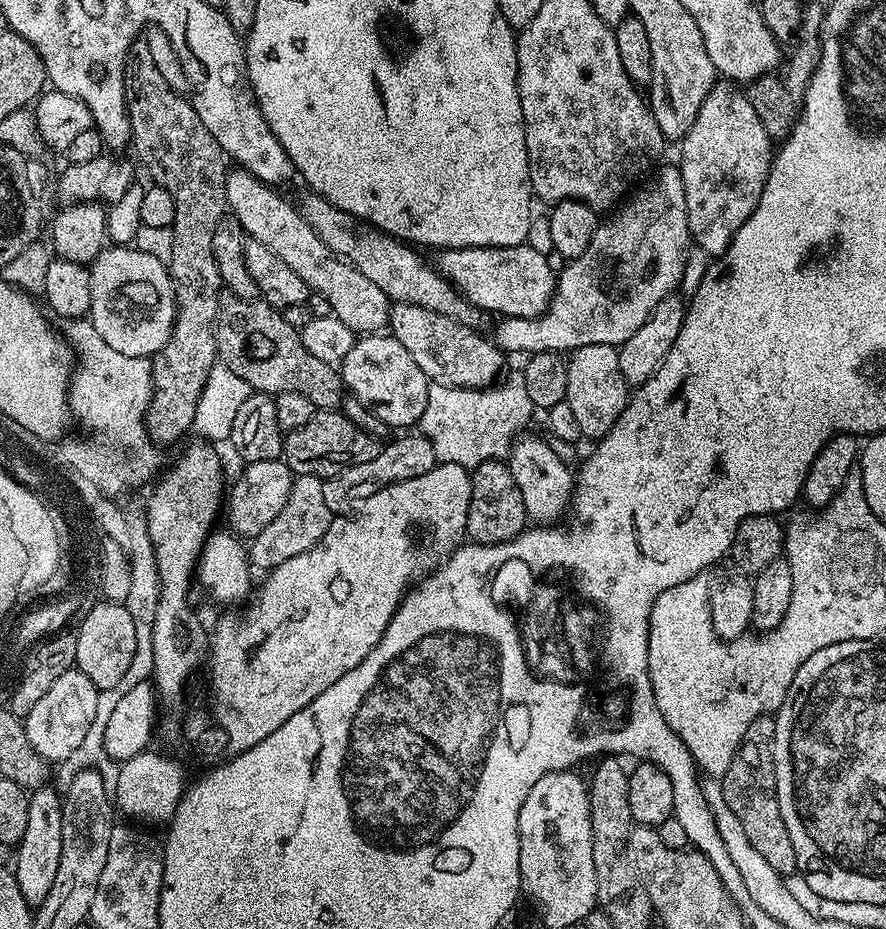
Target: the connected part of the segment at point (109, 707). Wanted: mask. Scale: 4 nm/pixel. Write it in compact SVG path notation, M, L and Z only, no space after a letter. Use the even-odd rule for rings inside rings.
M136 500L123 501L126 523L130 529L130 546L126 549L129 559L132 562L130 570L130 594L126 594L124 603L130 610L130 618L134 618L134 635L136 645L134 646L134 659L130 662L130 667L126 669L126 674L118 681L118 686L105 688L98 694L98 707L94 710L94 722L90 722L90 730L86 730L86 738L82 738L82 743L70 758L59 761L60 773L55 773L54 780L61 789L66 790L70 782L79 772L91 770L98 773L106 790L115 793L118 786L118 778L122 775L121 765L116 759L108 755L106 750L106 728L113 717L113 711L118 706L118 701L123 698L129 690L134 690L134 686L151 681L154 670L154 616L158 614L158 596L160 594L160 579L158 578L158 566L154 558L154 546L150 542L148 533L148 514L143 503Z

